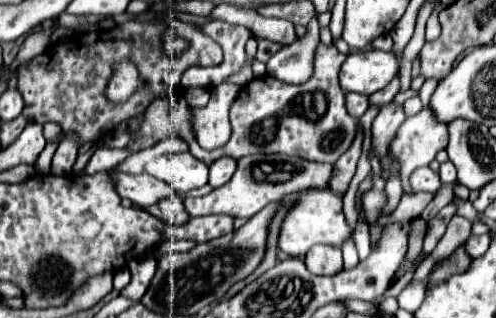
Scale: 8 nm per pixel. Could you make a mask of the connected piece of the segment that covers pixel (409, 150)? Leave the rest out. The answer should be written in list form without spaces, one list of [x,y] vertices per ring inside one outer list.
[[[423,108],[417,116],[413,118],[407,118],[403,122],[403,126],[399,128],[395,140],[391,142],[391,148],[389,148],[389,154],[381,160],[381,166],[383,166],[383,176],[389,178],[389,162],[391,158],[397,158],[401,162],[401,178],[403,178],[403,190],[405,192],[411,192],[409,184],[407,184],[407,178],[409,174],[419,168],[419,166],[427,166],[431,164],[431,160],[435,158],[435,154],[439,150],[443,150],[447,146],[447,140],[449,140],[449,134],[447,134],[447,124],[441,122],[435,112],[431,108]]]

